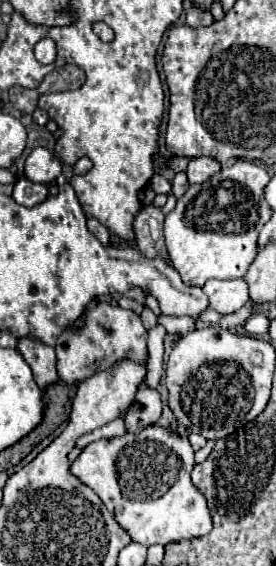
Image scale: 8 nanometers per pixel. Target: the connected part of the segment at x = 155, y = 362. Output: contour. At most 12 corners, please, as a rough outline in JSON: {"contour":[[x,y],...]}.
{"contour":[[156,325],[148,337],[148,387],[162,377],[164,327]]}

